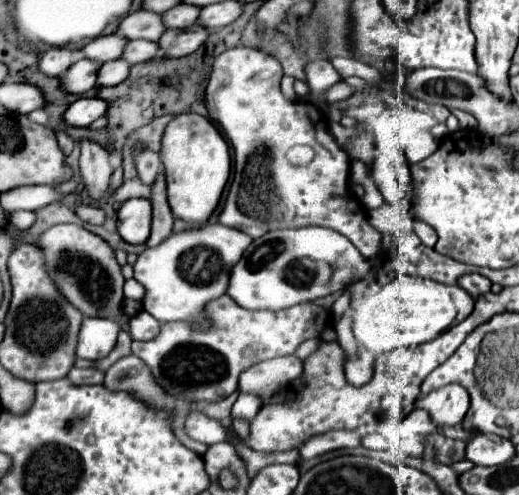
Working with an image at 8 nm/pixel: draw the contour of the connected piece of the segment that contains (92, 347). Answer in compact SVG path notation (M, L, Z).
M85 317L79 331L77 357L91 361L107 357L115 347L117 333L119 333L117 321L101 317Z

